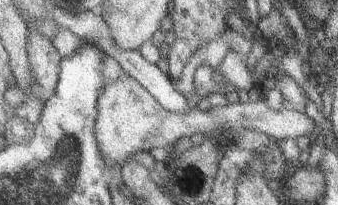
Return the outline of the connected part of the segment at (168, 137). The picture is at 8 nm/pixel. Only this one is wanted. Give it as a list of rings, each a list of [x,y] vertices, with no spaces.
[[[126,75],[115,81],[107,81],[100,95],[99,117],[96,130],[98,142],[102,148],[103,157],[108,167],[120,164],[122,167],[131,162],[131,157],[139,151],[153,151],[155,147],[169,150],[180,139],[190,138],[195,133],[222,132],[231,128],[247,128],[268,133],[270,136],[284,140],[285,138],[300,138],[315,133],[315,120],[306,112],[290,110],[286,107],[280,110],[269,108],[264,99],[253,97],[247,103],[227,104],[217,106],[209,111],[195,108],[188,114],[169,111],[137,78]]]

